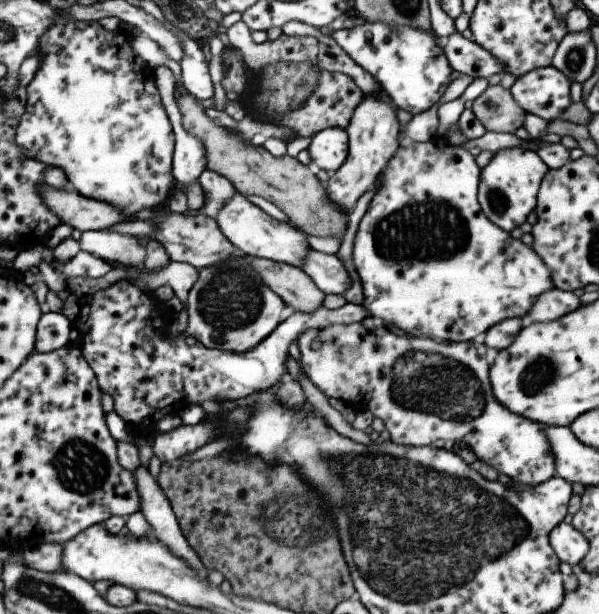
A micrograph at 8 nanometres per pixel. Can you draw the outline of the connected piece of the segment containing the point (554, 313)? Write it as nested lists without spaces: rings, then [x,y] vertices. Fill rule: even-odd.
[[[550,288],[546,292],[542,292],[530,306],[530,310],[526,315],[531,318],[534,323],[552,322],[560,318],[572,310],[576,310],[580,306],[578,297],[572,294],[572,291],[566,292],[557,288]]]

